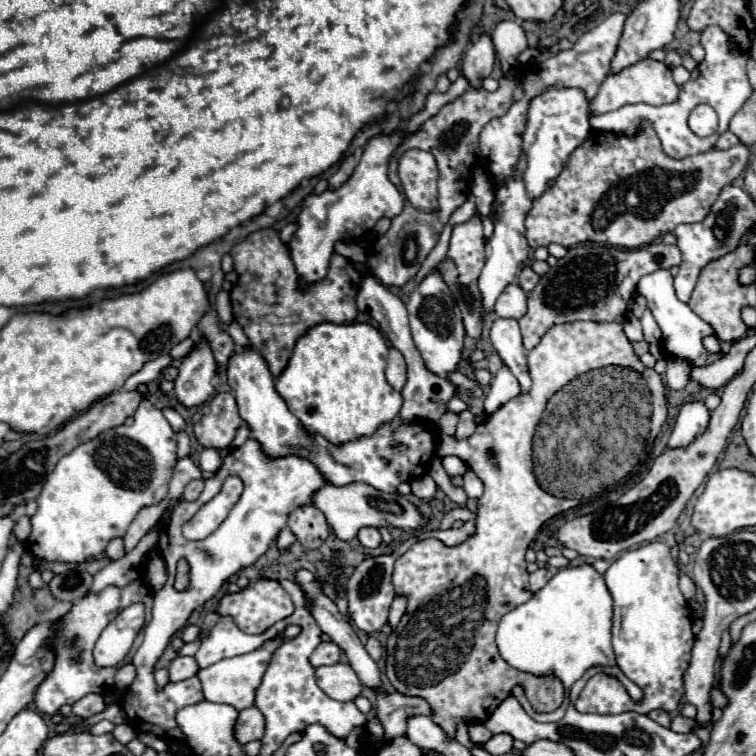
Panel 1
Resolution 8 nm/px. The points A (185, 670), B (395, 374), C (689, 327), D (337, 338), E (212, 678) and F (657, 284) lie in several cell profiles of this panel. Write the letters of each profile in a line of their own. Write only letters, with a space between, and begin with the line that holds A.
A
B
C F
D
E

